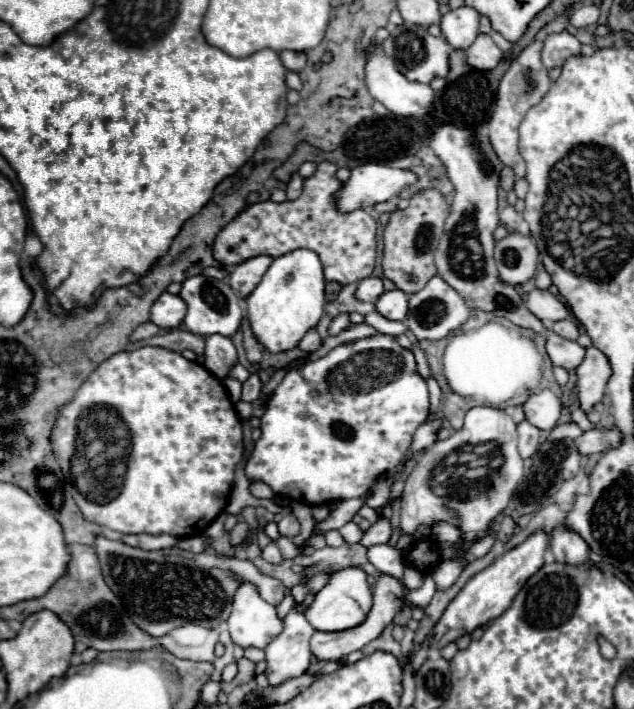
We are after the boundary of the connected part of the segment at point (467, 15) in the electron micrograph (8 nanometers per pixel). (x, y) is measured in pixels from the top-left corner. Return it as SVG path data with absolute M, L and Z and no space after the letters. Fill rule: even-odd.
M472 7L452 9L442 15L442 35L454 49L468 49L474 43L474 37L478 37L478 21L480 15Z

